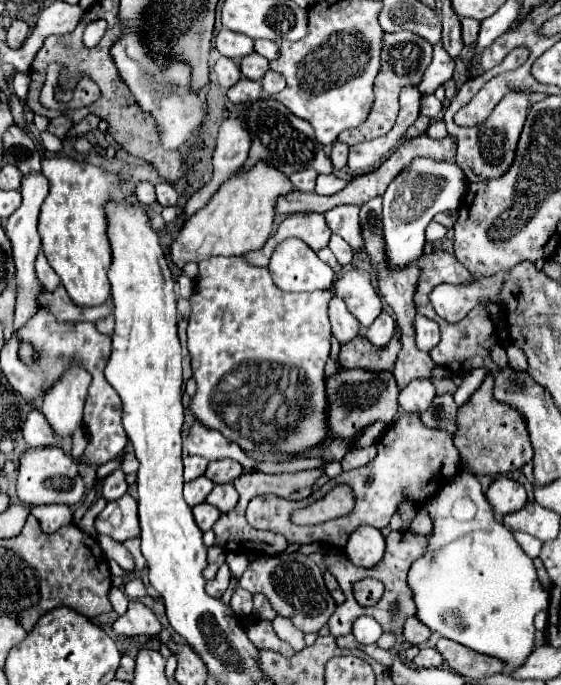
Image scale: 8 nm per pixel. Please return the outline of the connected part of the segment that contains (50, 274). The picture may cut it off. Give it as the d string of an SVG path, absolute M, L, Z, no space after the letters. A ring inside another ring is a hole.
M39 253L35 269L37 269L37 279L39 279L39 283L43 285L45 291L55 291L61 285L61 279L55 275L53 267L47 263L47 259L45 259L43 253Z

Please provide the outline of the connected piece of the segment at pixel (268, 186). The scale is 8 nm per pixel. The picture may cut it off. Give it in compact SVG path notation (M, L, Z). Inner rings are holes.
M257 163L251 171L227 179L211 197L211 201L195 215L191 215L189 221L181 227L177 239L169 247L173 265L183 269L191 261L199 263L215 255L233 257L263 247L273 231L275 201L279 195L285 195L291 189L293 187L289 179L265 163Z

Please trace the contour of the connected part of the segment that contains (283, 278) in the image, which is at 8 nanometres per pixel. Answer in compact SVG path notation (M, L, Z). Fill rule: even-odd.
M289 237L283 243L279 243L271 255L269 261L269 273L273 277L273 283L283 289L283 291L317 291L317 289L331 289L333 287L333 271L331 267L327 267L317 253L307 247L307 243L303 243L301 239Z

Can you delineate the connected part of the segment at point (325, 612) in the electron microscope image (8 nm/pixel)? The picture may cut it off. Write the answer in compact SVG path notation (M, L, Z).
M299 553L283 557L259 557L241 575L241 587L253 595L263 593L271 601L273 609L281 617L289 617L293 625L299 627L303 633L317 633L335 609L335 601L323 583L321 569L307 555Z

